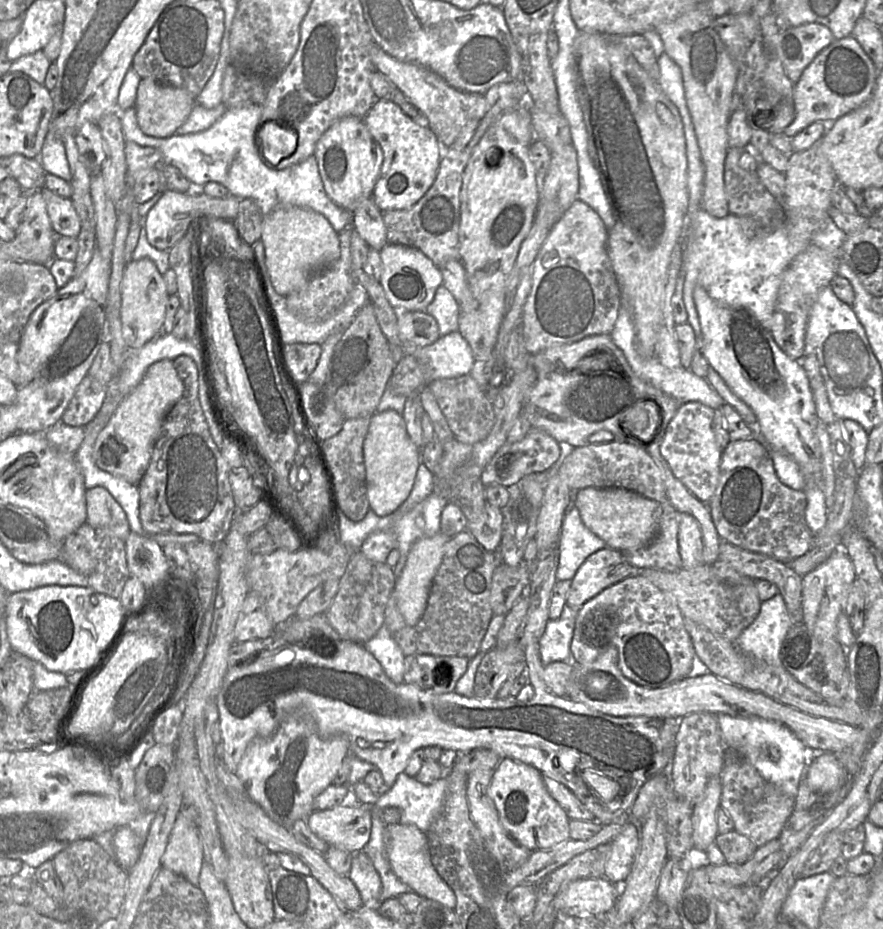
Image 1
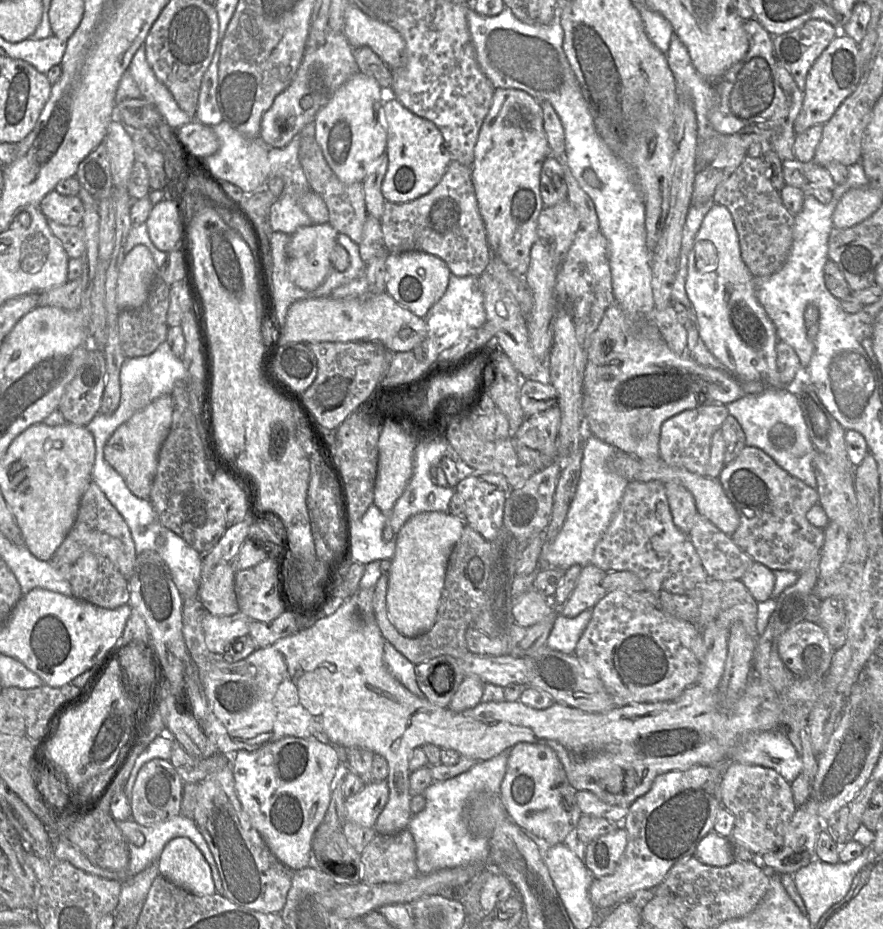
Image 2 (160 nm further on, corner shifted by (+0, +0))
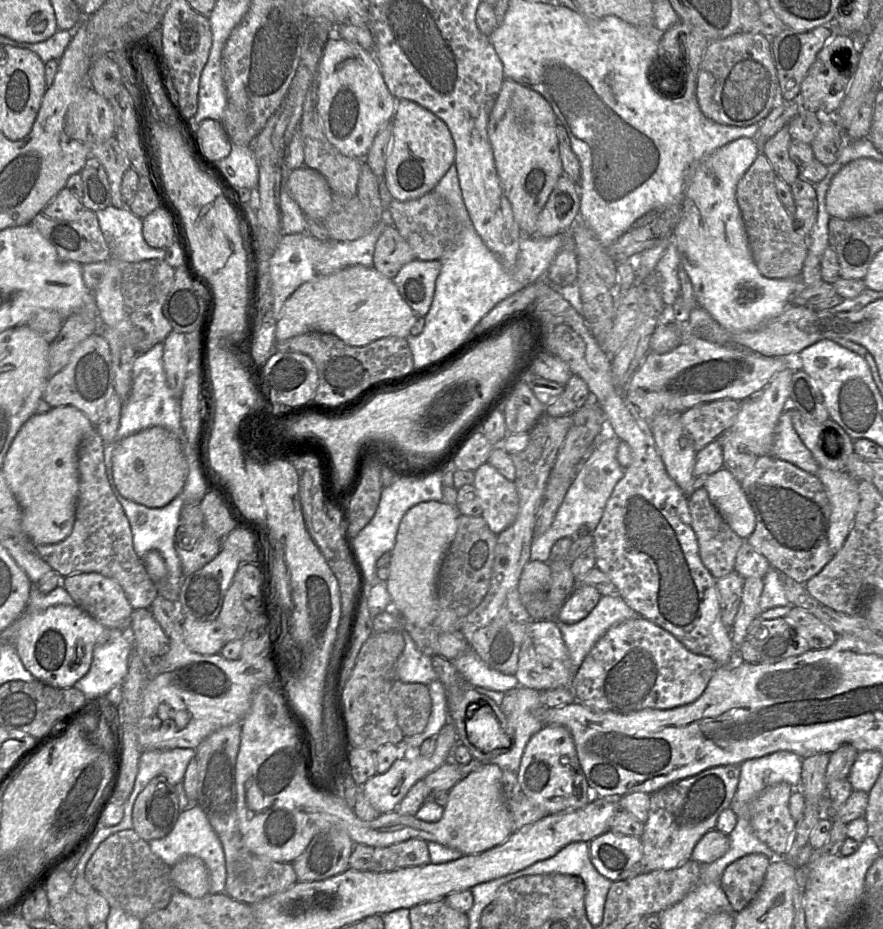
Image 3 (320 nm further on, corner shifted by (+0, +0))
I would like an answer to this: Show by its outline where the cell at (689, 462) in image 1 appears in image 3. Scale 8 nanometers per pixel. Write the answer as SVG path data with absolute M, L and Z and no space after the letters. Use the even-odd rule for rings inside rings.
M722 399L702 403L681 412L681 422L691 435L697 453L730 429L740 404L734 399Z

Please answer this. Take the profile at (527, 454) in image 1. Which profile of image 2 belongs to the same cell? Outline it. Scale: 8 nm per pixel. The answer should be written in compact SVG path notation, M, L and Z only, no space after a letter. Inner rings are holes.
M557 405L527 417L512 440L516 446L527 446L542 456L555 459L561 411Z

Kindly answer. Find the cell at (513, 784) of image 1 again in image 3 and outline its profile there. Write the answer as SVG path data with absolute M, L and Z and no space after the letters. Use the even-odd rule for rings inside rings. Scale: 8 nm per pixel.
M545 725L531 737L525 747L517 777L523 792L548 814L583 808L596 795L580 765L573 737L561 725Z

